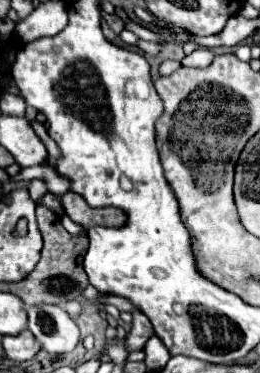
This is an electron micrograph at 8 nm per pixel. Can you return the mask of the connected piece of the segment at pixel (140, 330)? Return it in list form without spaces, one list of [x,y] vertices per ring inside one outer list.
[[[135,311],[133,313],[133,325],[131,325],[131,331],[125,335],[123,339],[123,345],[127,351],[139,351],[143,349],[145,341],[149,339],[149,335],[153,333],[153,327],[149,323],[149,319],[141,313],[141,311]]]

